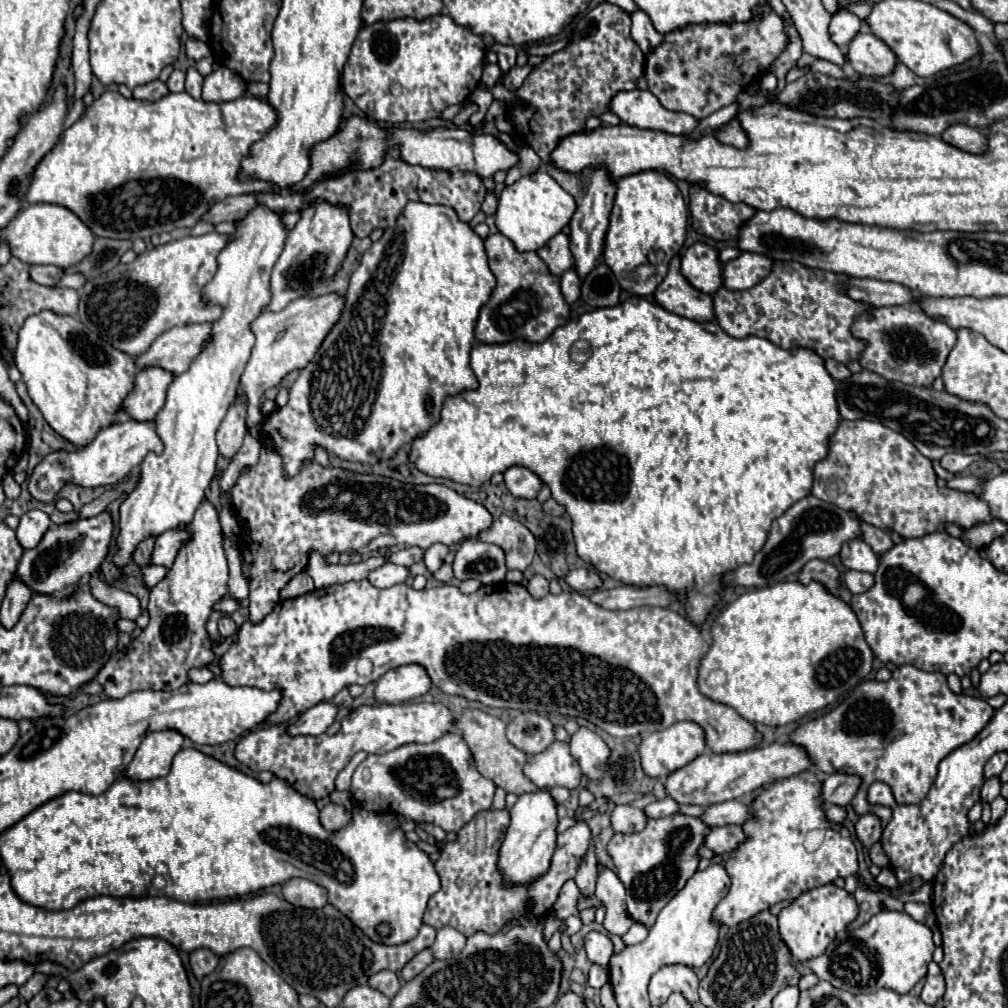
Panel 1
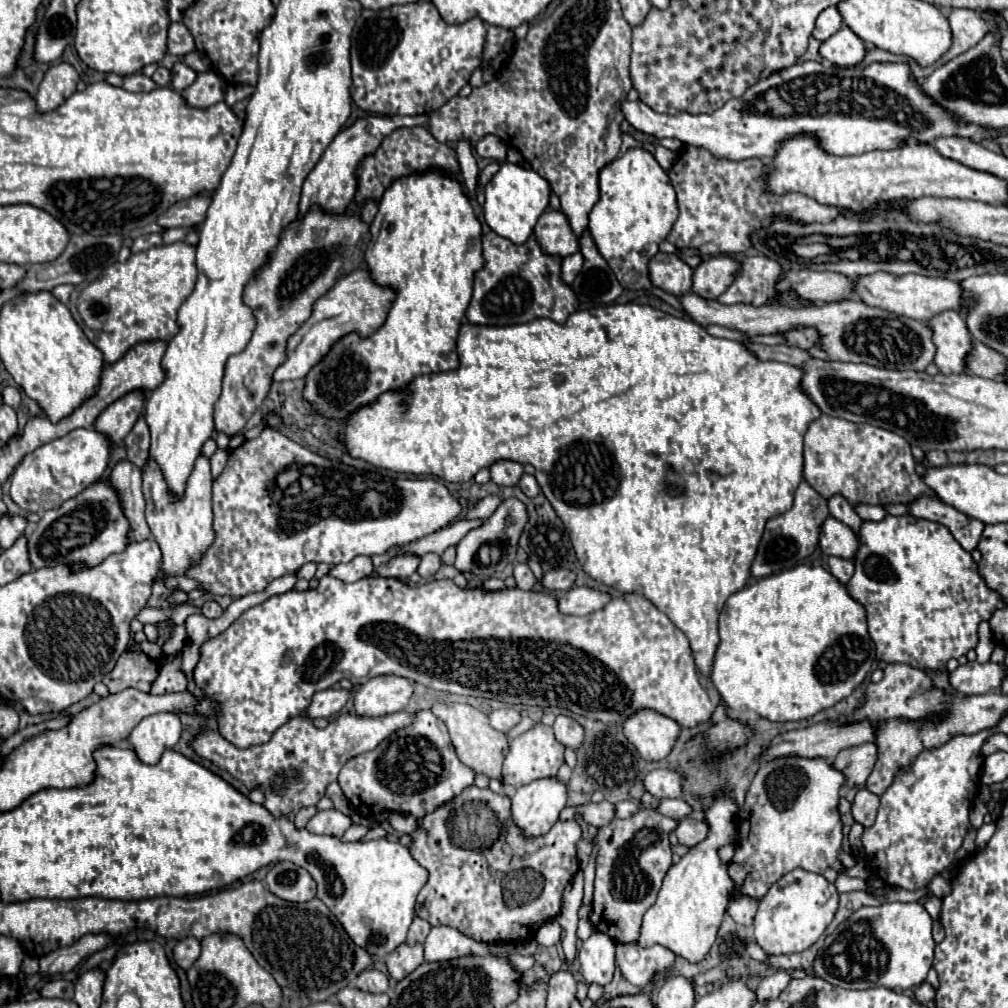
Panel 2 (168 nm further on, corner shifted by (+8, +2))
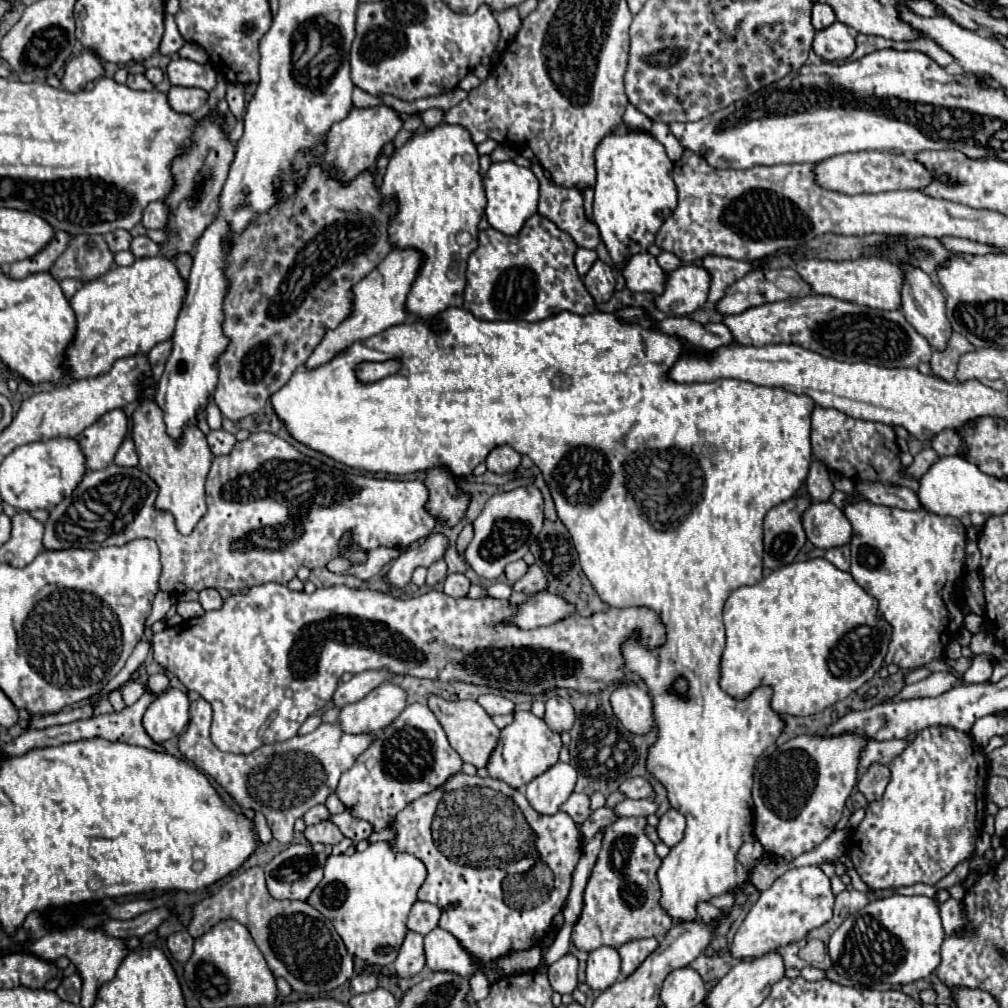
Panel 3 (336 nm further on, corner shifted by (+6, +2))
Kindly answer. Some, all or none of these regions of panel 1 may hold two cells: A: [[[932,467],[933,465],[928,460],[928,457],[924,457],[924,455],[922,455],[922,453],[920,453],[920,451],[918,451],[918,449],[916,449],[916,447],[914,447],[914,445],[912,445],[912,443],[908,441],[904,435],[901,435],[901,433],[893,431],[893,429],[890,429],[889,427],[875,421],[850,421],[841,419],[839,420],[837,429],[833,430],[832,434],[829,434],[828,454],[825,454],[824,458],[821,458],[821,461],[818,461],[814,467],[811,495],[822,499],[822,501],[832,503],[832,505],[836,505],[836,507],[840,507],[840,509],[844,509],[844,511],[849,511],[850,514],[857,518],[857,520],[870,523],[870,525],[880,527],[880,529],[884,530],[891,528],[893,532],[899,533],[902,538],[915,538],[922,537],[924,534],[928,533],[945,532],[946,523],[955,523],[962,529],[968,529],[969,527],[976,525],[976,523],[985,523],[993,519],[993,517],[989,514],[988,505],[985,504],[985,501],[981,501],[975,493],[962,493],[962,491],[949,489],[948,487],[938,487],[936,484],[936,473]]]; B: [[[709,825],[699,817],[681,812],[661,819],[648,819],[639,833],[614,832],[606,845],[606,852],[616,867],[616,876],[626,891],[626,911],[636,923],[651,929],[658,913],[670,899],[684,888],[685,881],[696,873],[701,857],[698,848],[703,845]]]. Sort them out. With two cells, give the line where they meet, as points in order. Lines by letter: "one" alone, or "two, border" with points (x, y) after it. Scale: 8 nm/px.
A: one
B: one

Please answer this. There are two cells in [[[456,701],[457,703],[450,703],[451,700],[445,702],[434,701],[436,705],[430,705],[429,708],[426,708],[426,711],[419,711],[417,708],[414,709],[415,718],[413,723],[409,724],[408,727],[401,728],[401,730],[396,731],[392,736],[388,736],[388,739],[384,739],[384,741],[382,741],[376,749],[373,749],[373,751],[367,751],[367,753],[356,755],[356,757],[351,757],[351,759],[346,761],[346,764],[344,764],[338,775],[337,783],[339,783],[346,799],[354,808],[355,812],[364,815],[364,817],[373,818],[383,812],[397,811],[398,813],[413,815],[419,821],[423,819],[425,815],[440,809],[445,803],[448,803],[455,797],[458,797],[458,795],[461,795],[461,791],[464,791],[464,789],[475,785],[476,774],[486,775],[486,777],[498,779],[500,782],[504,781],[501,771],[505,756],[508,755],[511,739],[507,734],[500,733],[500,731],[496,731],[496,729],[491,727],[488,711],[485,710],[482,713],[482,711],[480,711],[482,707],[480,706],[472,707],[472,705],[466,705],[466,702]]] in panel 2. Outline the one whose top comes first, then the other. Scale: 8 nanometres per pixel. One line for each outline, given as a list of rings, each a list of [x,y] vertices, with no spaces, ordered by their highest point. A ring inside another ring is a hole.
[[[451,700],[434,701],[436,705],[430,705],[429,709],[448,728],[456,755],[464,765],[473,769],[476,774],[486,775],[490,779],[498,779],[498,781],[503,782],[501,771],[505,756],[508,755],[511,739],[507,734],[500,733],[491,727],[488,711],[485,710],[482,713],[480,706],[472,707],[472,705],[466,705],[466,702],[456,701],[457,703],[450,703]]]
[[[416,708],[414,712],[415,718],[408,727],[401,728],[392,736],[388,736],[388,739],[384,739],[373,751],[351,757],[342,767],[337,783],[354,811],[360,815],[373,818],[383,812],[397,811],[413,815],[419,821],[425,815],[440,809],[445,803],[461,795],[464,789],[475,785],[476,773],[464,765],[456,755],[444,722],[434,716],[429,708],[426,708],[426,711],[419,711]]]

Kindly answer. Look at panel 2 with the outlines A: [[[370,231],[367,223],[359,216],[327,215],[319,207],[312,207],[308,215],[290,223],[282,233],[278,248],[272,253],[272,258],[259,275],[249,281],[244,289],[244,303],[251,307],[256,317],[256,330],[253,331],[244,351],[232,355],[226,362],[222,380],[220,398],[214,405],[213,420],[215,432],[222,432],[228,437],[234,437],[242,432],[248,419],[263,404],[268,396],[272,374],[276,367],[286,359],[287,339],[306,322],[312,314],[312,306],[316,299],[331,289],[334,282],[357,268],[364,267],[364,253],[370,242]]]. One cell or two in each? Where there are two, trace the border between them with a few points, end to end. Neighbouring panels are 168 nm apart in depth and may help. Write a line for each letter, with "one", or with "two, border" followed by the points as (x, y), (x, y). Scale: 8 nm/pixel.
A: one

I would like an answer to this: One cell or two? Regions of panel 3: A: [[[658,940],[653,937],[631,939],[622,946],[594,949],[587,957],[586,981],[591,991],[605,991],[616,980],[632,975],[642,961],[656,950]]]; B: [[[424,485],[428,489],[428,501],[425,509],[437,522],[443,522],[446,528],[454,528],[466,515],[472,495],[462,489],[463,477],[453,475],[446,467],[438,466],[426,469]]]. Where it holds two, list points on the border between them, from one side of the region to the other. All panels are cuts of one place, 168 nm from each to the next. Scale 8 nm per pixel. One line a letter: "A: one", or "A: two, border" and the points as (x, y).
A: two, border (617, 948), (617, 955), (620, 959), (620, 978)
B: one

